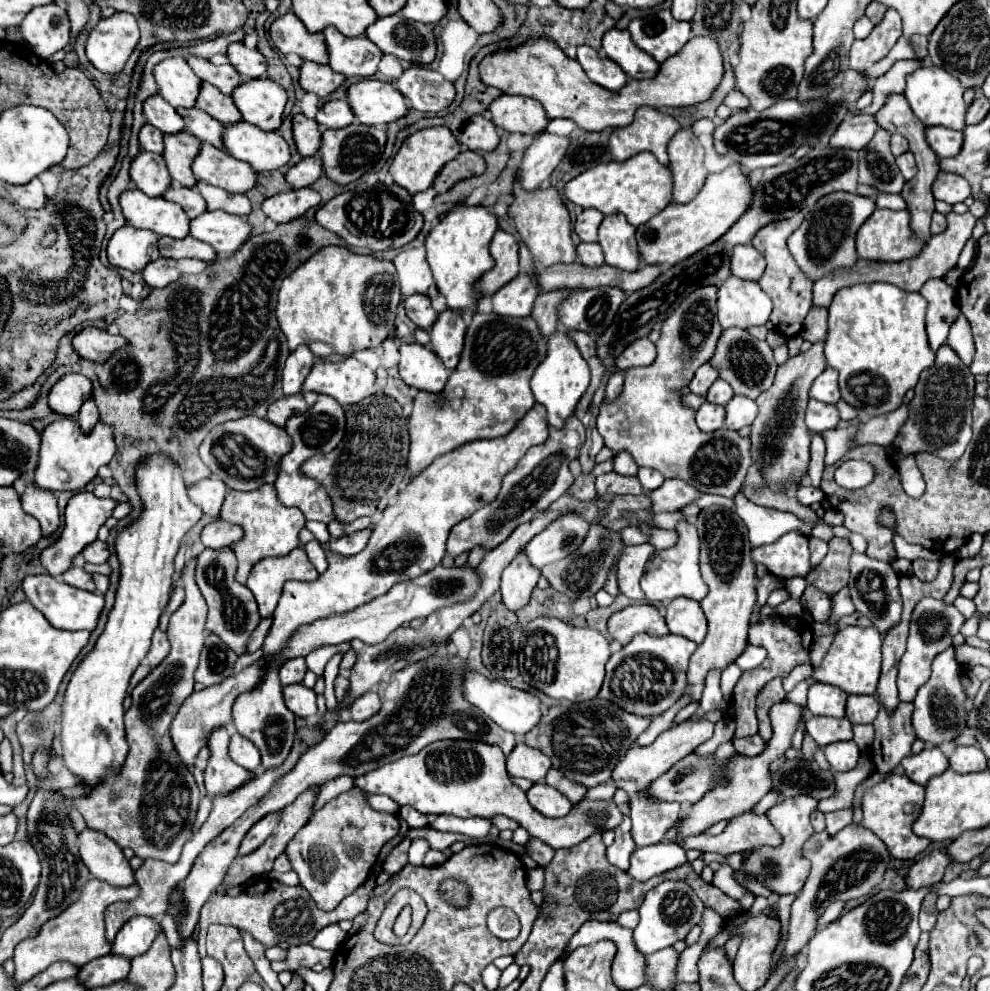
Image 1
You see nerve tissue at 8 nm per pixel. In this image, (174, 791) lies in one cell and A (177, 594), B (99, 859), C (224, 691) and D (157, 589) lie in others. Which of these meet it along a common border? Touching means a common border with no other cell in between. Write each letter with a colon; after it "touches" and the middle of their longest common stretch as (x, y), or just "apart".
A: touches (184, 596)
B: touches (106, 835)
C: touches (170, 735)
D: touches (126, 753)

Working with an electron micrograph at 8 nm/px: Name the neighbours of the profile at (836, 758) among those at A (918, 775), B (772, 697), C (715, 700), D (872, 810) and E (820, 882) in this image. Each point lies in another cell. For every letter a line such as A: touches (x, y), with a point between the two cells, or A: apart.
A: apart
B: apart
C: apart
D: apart
E: apart

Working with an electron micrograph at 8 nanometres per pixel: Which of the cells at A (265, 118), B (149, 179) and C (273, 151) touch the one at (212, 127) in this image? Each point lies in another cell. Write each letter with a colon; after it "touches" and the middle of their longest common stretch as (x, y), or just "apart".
A: apart
B: apart
C: touches (220, 136)

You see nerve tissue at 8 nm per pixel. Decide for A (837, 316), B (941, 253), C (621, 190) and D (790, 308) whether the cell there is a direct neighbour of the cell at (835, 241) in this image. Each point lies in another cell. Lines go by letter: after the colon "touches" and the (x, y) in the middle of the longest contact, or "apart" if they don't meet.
A: apart
B: touches (835, 270)
C: apart
D: touches (793, 256)

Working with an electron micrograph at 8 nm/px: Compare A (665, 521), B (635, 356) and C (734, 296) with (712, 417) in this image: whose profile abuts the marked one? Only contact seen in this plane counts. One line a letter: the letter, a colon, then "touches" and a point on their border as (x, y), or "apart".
A: apart
B: apart
C: apart

